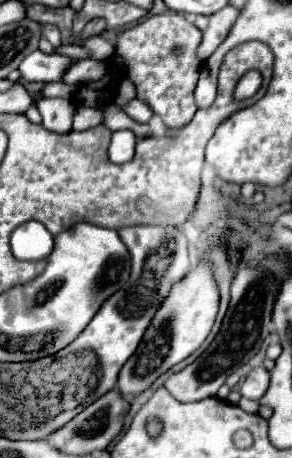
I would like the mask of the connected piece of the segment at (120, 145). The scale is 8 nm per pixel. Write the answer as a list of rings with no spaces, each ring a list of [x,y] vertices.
[[[118,130],[112,136],[112,144],[108,148],[110,162],[130,162],[134,156],[136,138],[130,130]]]

